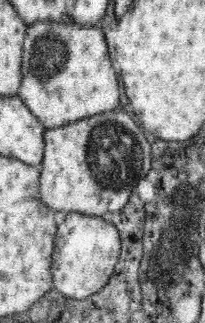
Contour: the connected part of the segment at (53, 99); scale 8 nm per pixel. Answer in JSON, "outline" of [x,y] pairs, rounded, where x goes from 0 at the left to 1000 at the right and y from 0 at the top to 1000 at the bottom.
{"outline":[[[171,65],[171,74],[132,77],[122,111],[107,176],[112,245],[93,263],[88,294],[220,399],[307,393],[356,375],[551,344],[580,325],[580,245],[551,195],[532,186],[541,176],[522,155],[517,118],[483,77],[410,84],[380,71]]]}

